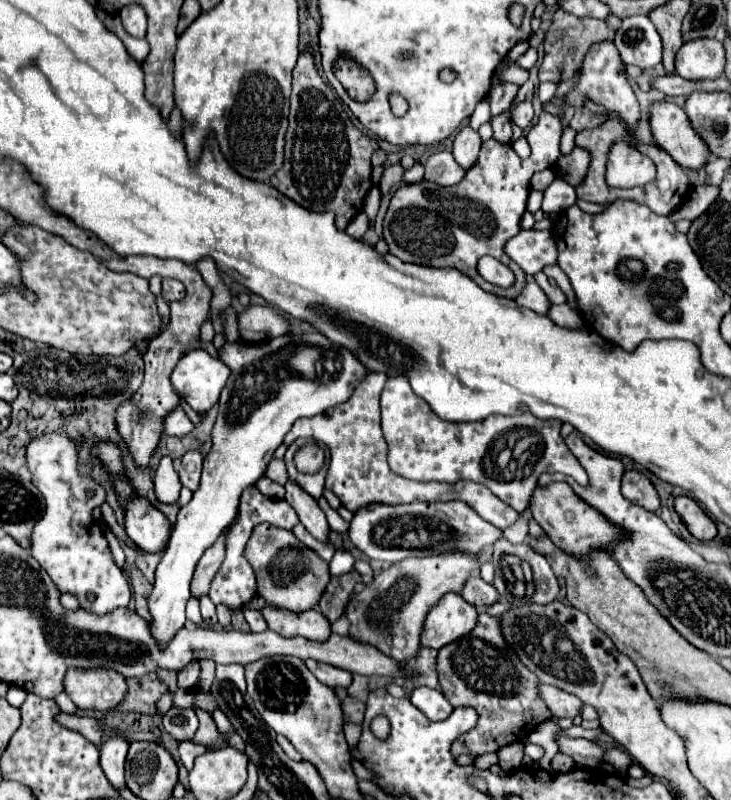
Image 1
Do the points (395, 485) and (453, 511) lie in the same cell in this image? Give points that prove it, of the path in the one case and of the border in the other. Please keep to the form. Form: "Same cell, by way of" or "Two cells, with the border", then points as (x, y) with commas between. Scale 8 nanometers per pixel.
Two cells, with the border (363, 508), (370, 504), (399, 506), (400, 504), (412, 504), (412, 502), (436, 503), (459, 500), (471, 506), (484, 520), (491, 524)

